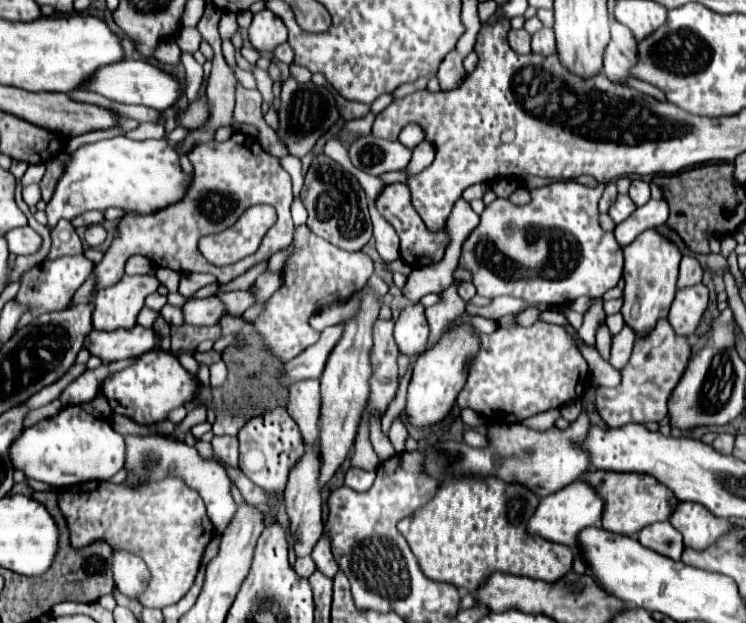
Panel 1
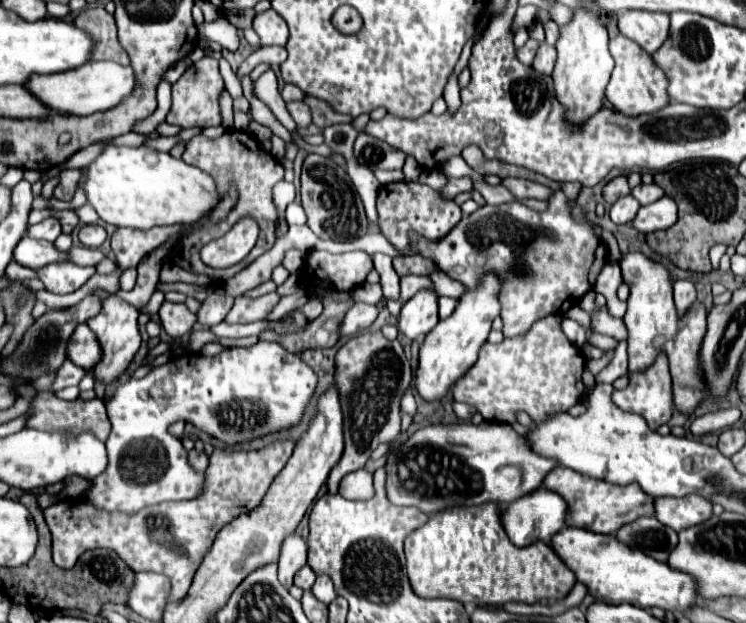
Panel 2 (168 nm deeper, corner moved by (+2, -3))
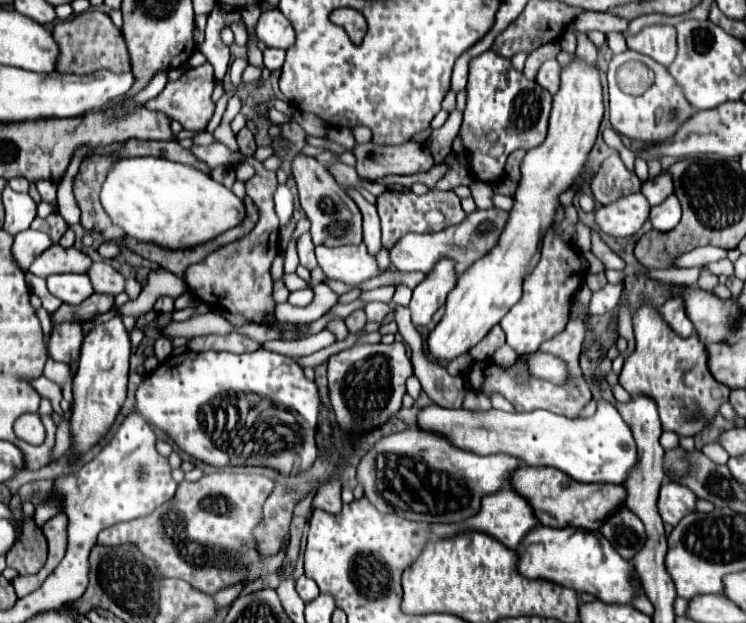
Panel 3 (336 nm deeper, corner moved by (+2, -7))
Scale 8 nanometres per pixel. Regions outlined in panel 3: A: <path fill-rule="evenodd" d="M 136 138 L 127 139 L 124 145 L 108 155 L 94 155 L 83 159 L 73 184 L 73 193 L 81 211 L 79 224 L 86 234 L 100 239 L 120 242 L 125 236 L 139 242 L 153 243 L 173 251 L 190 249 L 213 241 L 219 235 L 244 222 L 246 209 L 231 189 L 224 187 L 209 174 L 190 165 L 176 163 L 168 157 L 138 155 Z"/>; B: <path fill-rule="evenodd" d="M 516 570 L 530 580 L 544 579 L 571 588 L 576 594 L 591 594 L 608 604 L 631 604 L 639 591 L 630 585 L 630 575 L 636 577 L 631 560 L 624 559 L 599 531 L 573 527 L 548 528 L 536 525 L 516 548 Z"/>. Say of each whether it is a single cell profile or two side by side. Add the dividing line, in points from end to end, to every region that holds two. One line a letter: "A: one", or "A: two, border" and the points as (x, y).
A: two, border (135, 157), (119, 160), (107, 172), (98, 195), (104, 211), (121, 228), (125, 235)
B: one

